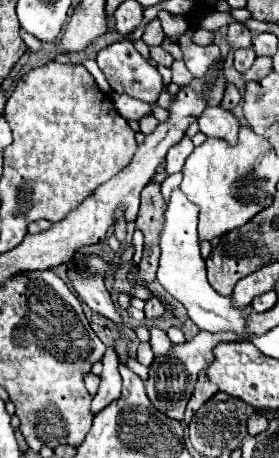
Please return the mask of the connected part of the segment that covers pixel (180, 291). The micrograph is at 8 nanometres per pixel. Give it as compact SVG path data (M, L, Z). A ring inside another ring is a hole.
M174 189L170 203L164 211L164 227L160 231L158 281L174 299L178 299L186 307L188 317L202 331L210 331L210 333L230 331L236 335L244 335L248 327L248 319L252 315L252 305L234 307L232 297L218 295L212 289L212 285L206 279L204 259L200 255L200 239L198 239L196 223L198 223L198 207L180 189Z

